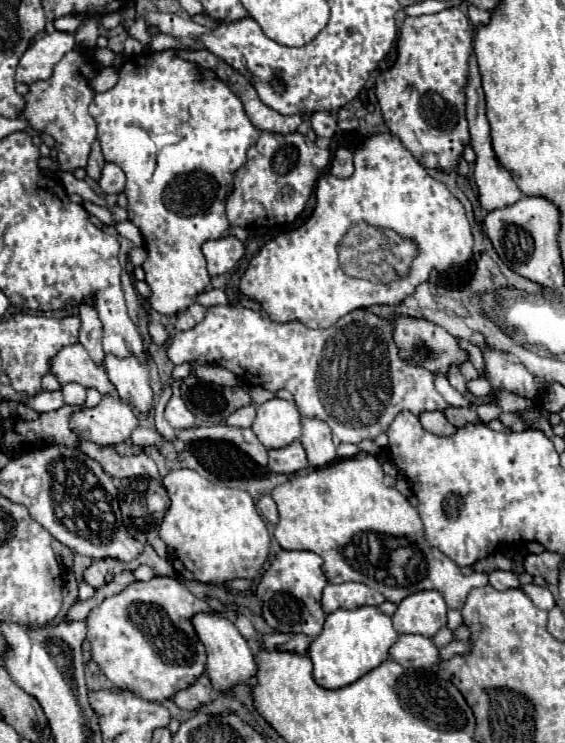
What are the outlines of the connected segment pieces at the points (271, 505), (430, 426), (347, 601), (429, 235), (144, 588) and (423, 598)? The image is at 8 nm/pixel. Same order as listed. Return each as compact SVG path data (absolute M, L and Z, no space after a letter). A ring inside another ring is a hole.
M263 494L263 496L259 498L257 508L259 508L261 516L263 516L269 524L273 524L273 526L277 524L277 520L279 520L279 516L277 516L277 504L275 504L275 500L273 500L269 494Z
M421 412L419 420L425 430L429 430L437 436L449 436L455 432L455 426L449 424L449 420L445 418L443 412Z
M343 582L343 584L327 584L323 590L321 606L327 614L335 612L337 608L361 608L365 604L379 606L385 598L359 582Z
M375 134L375 136L369 136L369 138L365 140L365 144L355 152L355 172L353 172L353 176L341 180L341 178L335 178L335 176L329 174L329 172L323 174L323 176L319 178L319 182L317 182L315 196L317 196L317 206L315 206L315 210L313 210L313 216L311 216L303 226L299 226L297 230L285 232L285 234L281 234L281 236L269 240L269 242L251 258L247 270L243 272L243 276L241 276L241 280L239 280L239 292L241 292L243 296L247 296L249 300L259 302L273 322L293 322L293 320L297 320L297 322L303 322L303 324L309 326L309 328L329 328L329 326L333 326L341 316L345 316L345 314L349 314L349 312L353 312L353 310L357 310L357 308L367 308L367 306L373 306L373 304L389 304L389 306L401 304L401 300L403 300L407 294L413 294L413 290L415 290L417 284L429 280L429 272L431 272L433 268L435 268L439 274L445 274L445 272L449 272L449 270L455 272L457 268L465 266L465 262L471 260L473 234L471 234L471 226L469 226L469 222L467 222L463 204L461 204L439 180L431 178L431 176L427 174L427 170L413 158L413 154L411 154L393 134ZM357 220L365 220L365 224L373 224L375 228L389 228L389 230L395 230L399 236L405 236L407 240L413 240L413 242L417 244L417 260L413 260L413 268L409 268L409 276L405 276L405 280L393 280L393 284L369 284L369 280L353 280L351 276L345 276L345 272L341 272L341 266L337 264L337 244L339 244L341 236L345 236L345 232L349 230L349 224L357 224Z
M155 576L147 582L133 582L119 594L105 598L87 618L87 638L93 648L93 662L99 670L123 690L131 690L135 696L145 700L163 702L173 698L179 690L189 688L205 672L205 648L191 624L197 612L215 612L205 600L193 596L185 584L177 578Z
M423 590L399 602L393 614L393 628L399 634L435 636L447 622L447 606L437 590Z

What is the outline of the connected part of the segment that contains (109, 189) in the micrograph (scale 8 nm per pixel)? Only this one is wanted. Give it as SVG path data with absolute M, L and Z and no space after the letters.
M105 164L103 172L101 172L99 186L101 186L103 194L119 194L119 192L123 192L125 172L117 164Z

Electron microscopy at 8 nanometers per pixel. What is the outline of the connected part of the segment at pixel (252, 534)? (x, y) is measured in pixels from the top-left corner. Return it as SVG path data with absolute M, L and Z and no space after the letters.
M171 470L163 478L165 490L169 494L171 506L161 522L159 536L167 544L167 558L175 568L177 576L183 580L197 580L205 584L223 584L233 578L255 578L269 556L269 532L265 528L263 518L259 516L253 498L245 490L217 486L205 478L201 478L195 470Z

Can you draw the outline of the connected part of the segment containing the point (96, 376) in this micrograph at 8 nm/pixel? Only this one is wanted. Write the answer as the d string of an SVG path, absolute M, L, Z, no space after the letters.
M81 344L65 346L53 358L51 374L57 376L57 380L61 384L77 382L77 384L81 384L85 388L97 388L103 396L115 394L113 384L109 382L109 376L105 372L105 368L93 364L93 360L85 352L85 348L81 348Z

